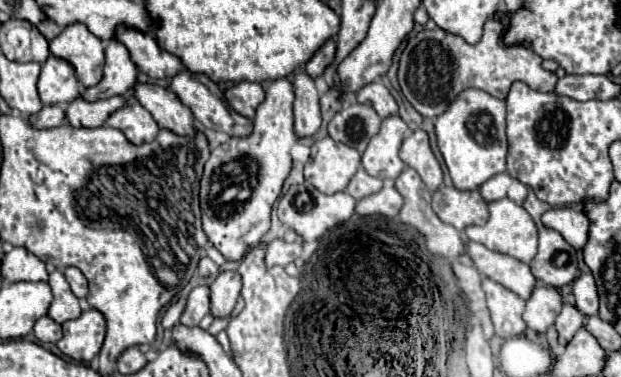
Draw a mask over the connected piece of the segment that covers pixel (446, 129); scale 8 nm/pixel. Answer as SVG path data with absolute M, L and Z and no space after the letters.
M469 88L449 106L449 110L435 120L437 144L449 168L451 180L459 190L477 190L491 176L505 172L507 136L505 136L505 102Z

